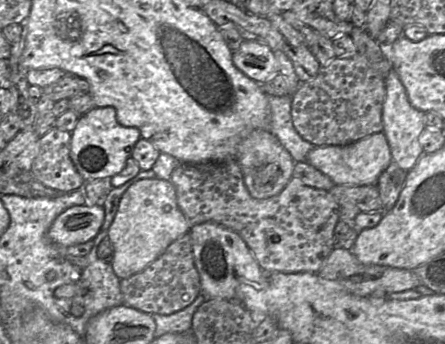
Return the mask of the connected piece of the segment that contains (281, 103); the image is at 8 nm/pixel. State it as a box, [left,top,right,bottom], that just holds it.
[267,95,315,163]

